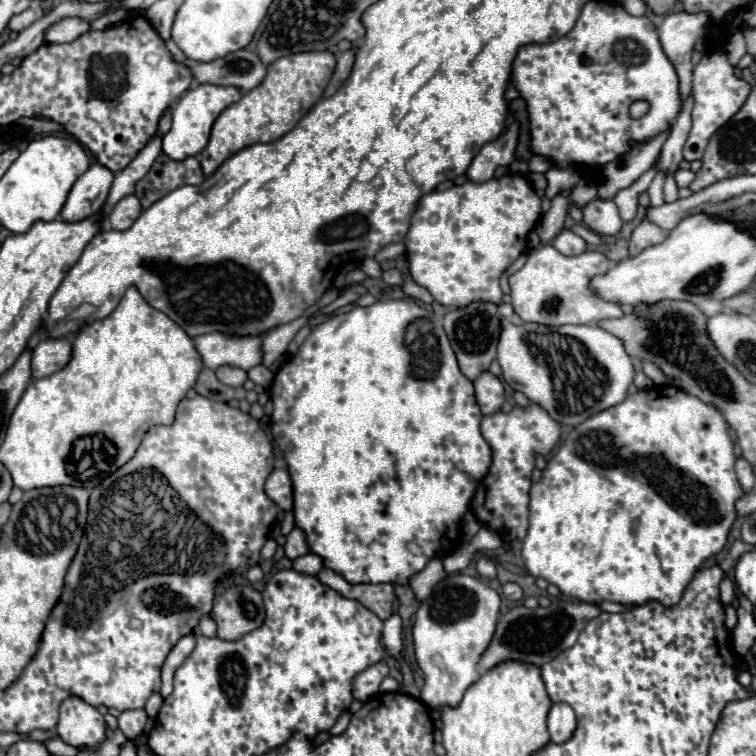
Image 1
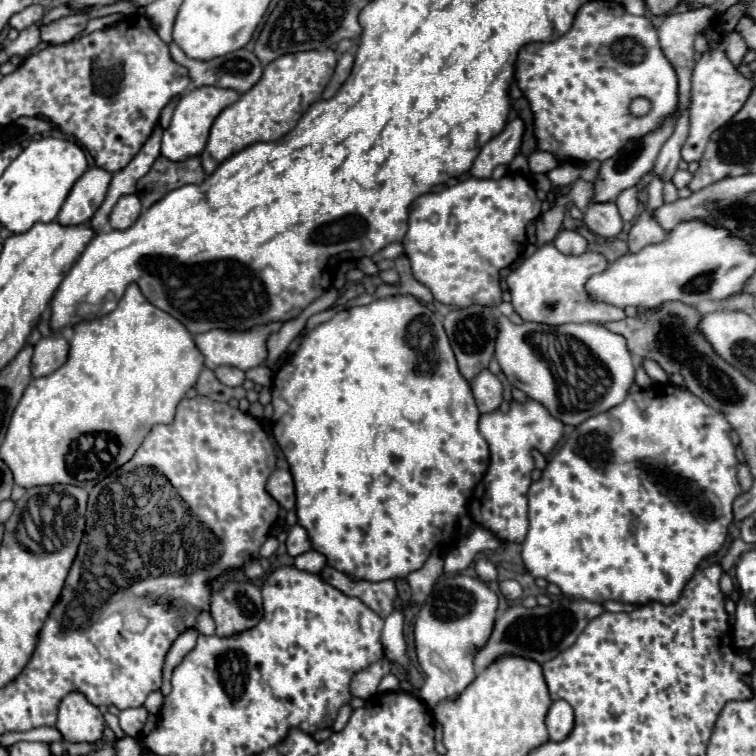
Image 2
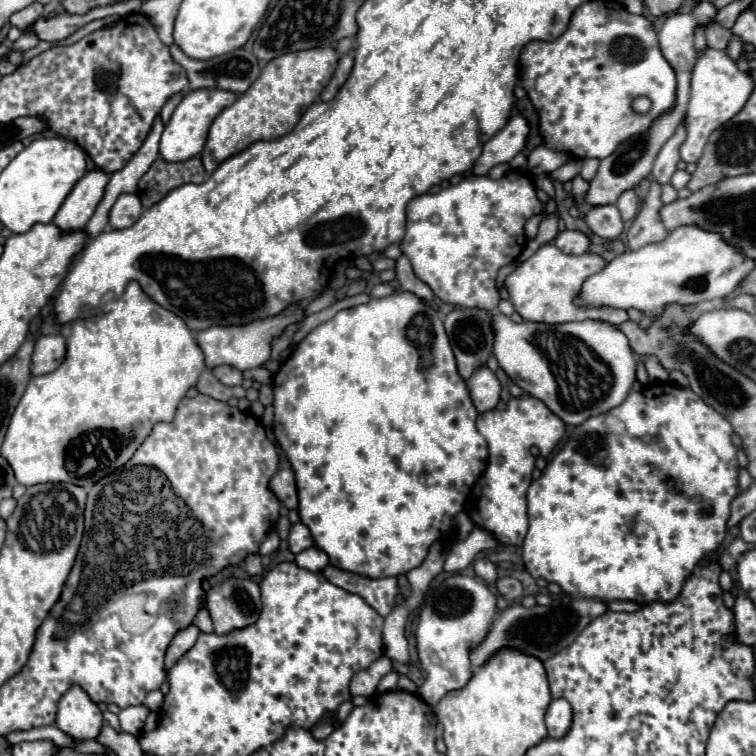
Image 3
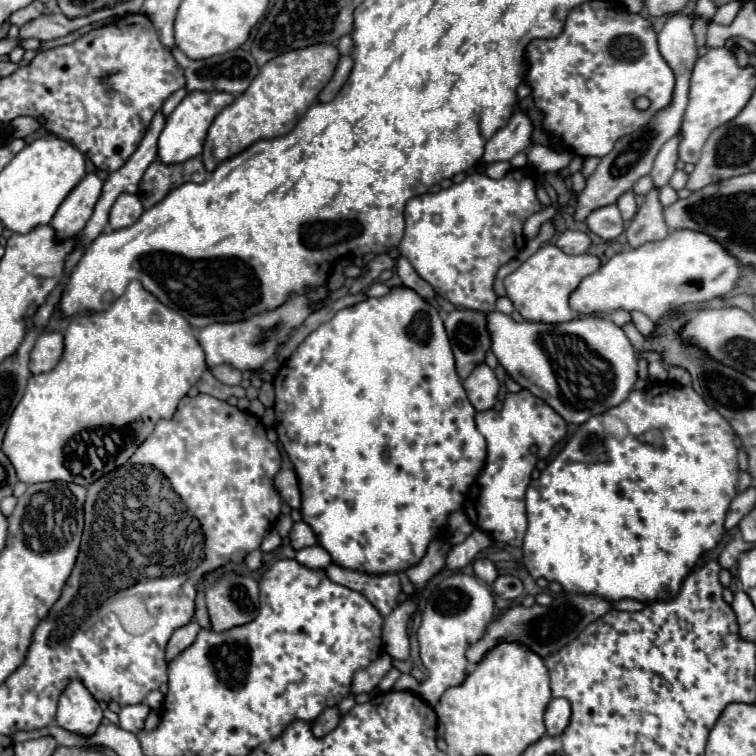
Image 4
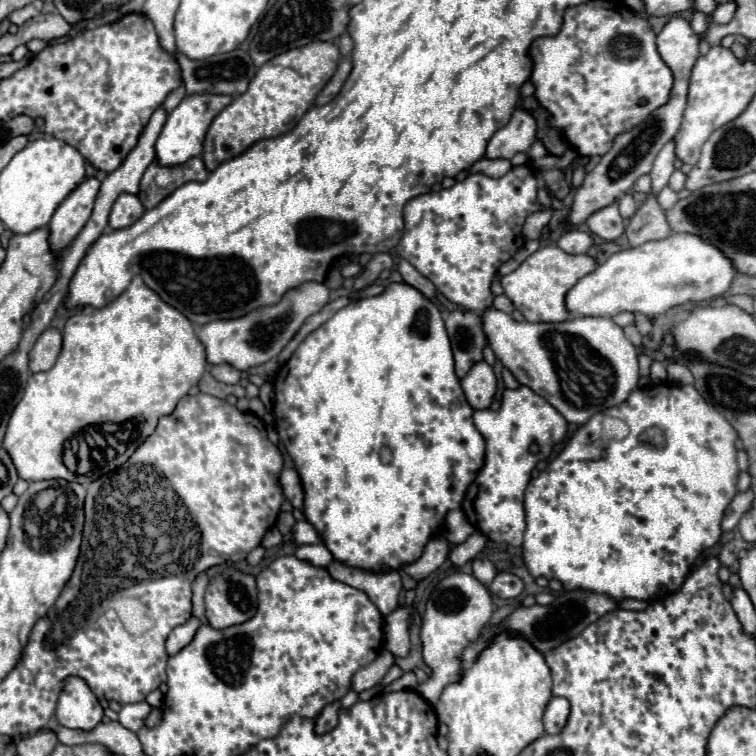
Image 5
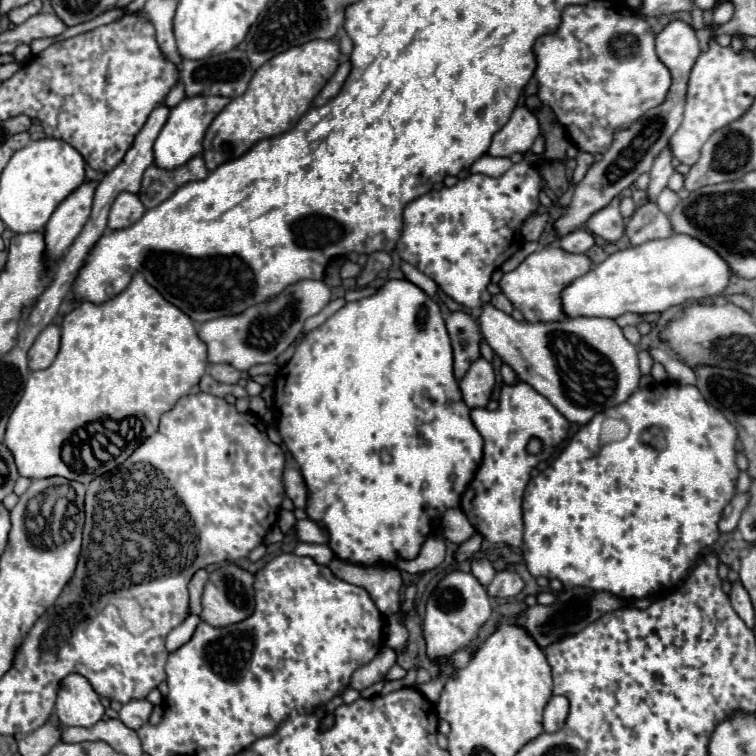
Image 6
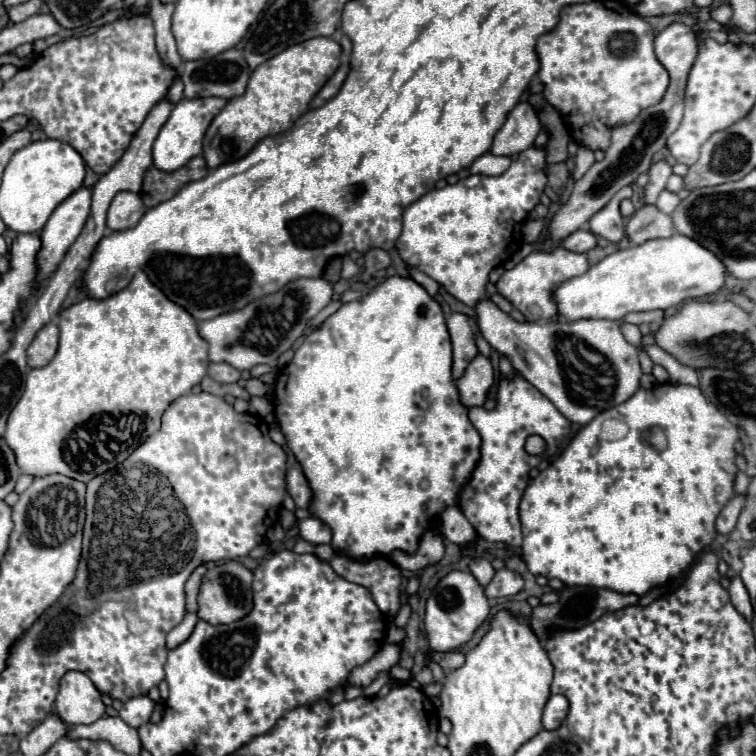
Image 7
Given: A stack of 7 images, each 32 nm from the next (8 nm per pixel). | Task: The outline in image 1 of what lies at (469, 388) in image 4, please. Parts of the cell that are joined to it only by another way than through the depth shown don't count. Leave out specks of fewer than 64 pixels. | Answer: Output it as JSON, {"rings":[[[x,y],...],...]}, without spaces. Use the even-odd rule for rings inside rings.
{"rings":[[[482,372],[476,378],[474,394],[476,394],[476,402],[478,402],[482,414],[494,414],[504,404],[504,386],[490,372]]]}

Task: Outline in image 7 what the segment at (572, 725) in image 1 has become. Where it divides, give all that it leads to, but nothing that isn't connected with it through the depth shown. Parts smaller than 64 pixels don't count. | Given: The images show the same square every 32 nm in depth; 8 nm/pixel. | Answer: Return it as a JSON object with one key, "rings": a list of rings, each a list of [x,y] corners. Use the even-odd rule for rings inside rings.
{"rings":[[[554,694],[548,698],[546,706],[544,706],[544,714],[542,714],[542,726],[552,730],[552,728],[558,728],[564,718],[568,716],[568,700],[560,694]]]}

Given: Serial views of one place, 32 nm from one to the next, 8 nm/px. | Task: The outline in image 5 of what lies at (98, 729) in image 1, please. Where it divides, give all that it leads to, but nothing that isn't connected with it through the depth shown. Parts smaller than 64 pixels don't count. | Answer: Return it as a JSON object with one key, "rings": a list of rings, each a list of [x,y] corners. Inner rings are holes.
{"rings":[[[68,676],[56,704],[56,720],[66,728],[92,730],[104,716],[104,710],[80,676]]]}

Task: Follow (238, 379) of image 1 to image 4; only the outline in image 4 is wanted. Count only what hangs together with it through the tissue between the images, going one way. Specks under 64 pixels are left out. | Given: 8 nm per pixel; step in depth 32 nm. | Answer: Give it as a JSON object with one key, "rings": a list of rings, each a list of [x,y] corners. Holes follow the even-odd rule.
{"rings":[[[228,364],[214,366],[214,368],[210,368],[210,372],[214,374],[214,378],[218,378],[224,384],[240,384],[240,380],[242,380],[242,372],[228,366]]]}

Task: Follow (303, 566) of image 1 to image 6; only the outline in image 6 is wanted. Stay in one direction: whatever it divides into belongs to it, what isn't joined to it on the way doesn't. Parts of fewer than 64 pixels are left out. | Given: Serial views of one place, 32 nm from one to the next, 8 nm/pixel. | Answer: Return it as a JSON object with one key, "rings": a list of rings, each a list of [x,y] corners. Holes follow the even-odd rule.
{"rings":[[[298,542],[298,546],[294,548],[294,552],[298,556],[312,556],[318,564],[328,564],[334,556],[332,548],[328,544],[306,544],[306,542]]]}

